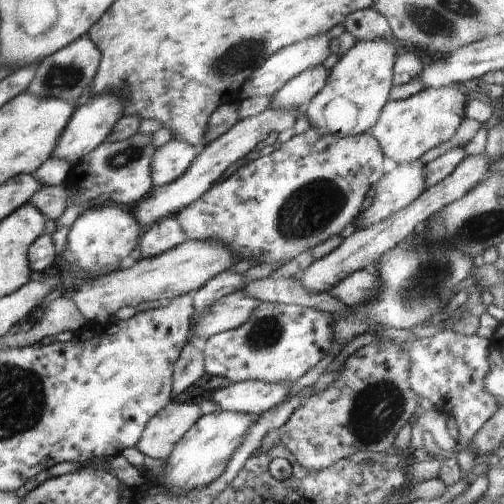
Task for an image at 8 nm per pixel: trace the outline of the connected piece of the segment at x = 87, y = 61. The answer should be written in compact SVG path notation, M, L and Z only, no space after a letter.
M86 34L42 60L37 65L34 78L25 88L25 92L43 99L58 98L66 102L76 101L86 90L86 86L91 86L100 61L101 52Z

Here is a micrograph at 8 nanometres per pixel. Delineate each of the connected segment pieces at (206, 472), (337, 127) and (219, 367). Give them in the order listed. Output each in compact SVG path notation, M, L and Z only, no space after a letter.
M215 411L202 415L174 445L172 454L164 463L164 483L155 485L164 485L167 491L176 494L214 482L214 479L226 470L228 461L242 444L245 434L256 424L259 416L232 411Z
M394 39L357 41L330 69L326 84L306 108L308 120L317 134L359 135L376 124L392 90L393 68L401 45Z
M262 301L244 324L206 341L205 372L232 382L264 381L283 385L296 382L329 354L333 318L307 306Z

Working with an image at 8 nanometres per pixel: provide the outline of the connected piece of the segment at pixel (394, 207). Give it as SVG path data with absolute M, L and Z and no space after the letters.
M386 156L383 160L383 175L372 186L376 190L374 200L356 218L358 229L365 229L400 212L426 188L424 165L419 160L409 165L398 165Z

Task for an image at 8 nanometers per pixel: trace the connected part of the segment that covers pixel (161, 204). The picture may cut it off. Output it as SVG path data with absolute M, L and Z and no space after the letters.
M268 107L259 115L240 119L222 136L203 145L192 164L188 167L188 170L181 174L180 178L166 186L153 187L144 198L141 198L130 208L136 224L139 228L148 228L148 226L155 225L158 221L164 220L170 214L175 216L178 210L191 205L206 193L212 185L220 180L220 176L226 172L229 166L232 166L234 162L238 162L240 158L244 158L248 152L252 152L256 148L256 144L260 144L270 132L278 132L283 137L288 135L294 126L296 115L299 112L300 110L285 111L284 109Z

